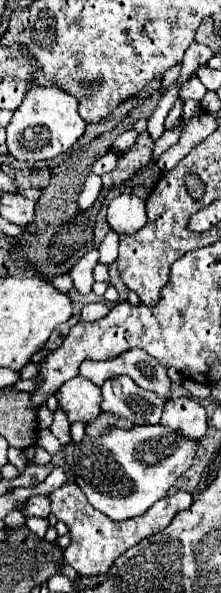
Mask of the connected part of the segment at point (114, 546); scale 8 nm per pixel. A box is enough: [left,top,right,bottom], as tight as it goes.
[49,482,191,576]

